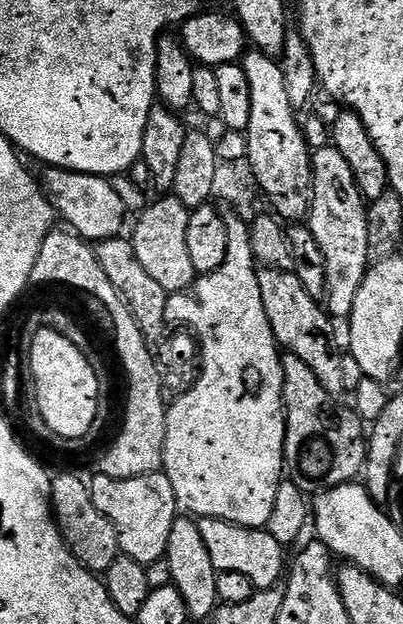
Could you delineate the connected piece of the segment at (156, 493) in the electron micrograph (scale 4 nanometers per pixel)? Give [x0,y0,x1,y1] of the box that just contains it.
[89,472,177,567]

